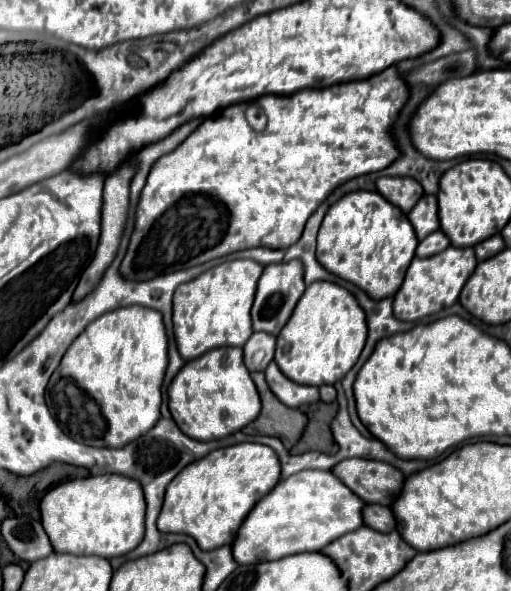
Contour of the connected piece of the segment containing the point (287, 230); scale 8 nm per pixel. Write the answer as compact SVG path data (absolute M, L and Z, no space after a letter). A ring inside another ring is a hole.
M390 66L384 72L374 74L366 80L344 82L344 84L336 84L336 86L328 86L328 88L320 88L320 90L300 90L292 96L274 96L274 94L262 96L260 106L264 108L264 112L268 116L266 130L262 130L262 132L254 132L250 128L250 124L246 122L248 104L234 104L234 106L220 110L218 114L212 114L210 118L204 118L204 122L174 152L170 152L170 154L166 154L166 156L162 156L154 162L154 168L150 170L146 188L142 190L142 196L140 196L140 202L138 202L138 208L136 208L136 226L134 226L132 236L130 236L128 252L126 252L126 256L120 264L120 276L130 278L134 282L146 282L146 280L170 274L172 266L174 266L174 272L178 272L178 270L186 270L186 268L204 264L212 258L220 258L220 256L226 256L230 252L238 252L238 250L252 248L252 246L266 246L266 248L278 250L278 248L288 248L288 246L296 244L298 238L302 236L302 230L304 230L308 216L318 208L318 204L338 184L342 184L344 180L368 174L368 172L384 170L390 162L394 162L394 158L398 158L398 148L396 148L388 130L390 130L394 118L398 116L400 108L404 106L404 102L406 102L406 84L402 84L402 76L398 74L398 70L394 66Z

